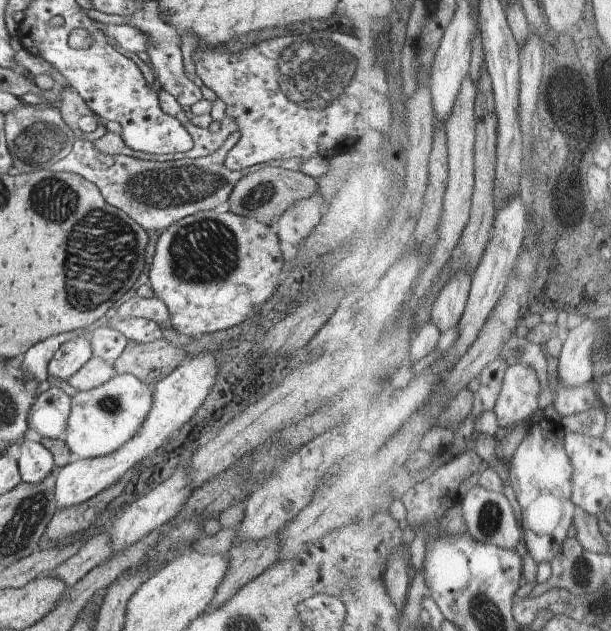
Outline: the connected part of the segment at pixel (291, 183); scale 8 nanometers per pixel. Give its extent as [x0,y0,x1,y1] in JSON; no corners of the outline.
[228,167,318,226]

